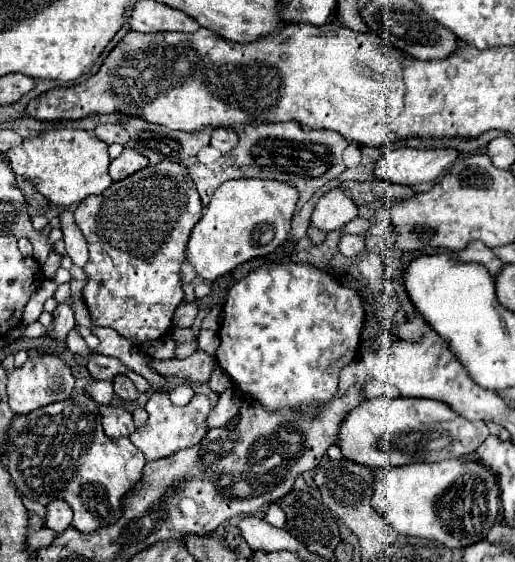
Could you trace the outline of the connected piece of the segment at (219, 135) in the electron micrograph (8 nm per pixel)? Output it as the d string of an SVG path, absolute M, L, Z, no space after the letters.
M216 128L212 132L210 144L214 148L218 148L222 154L228 154L238 144L238 134L232 128Z

